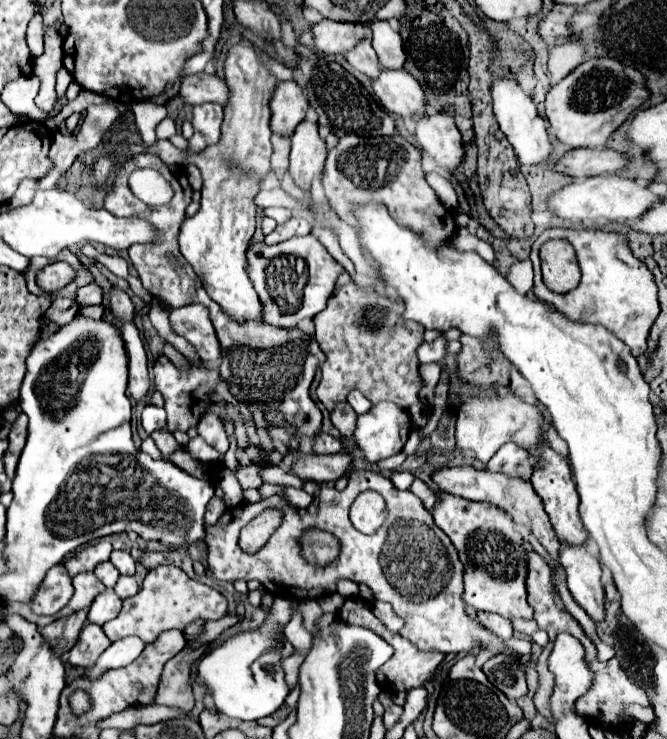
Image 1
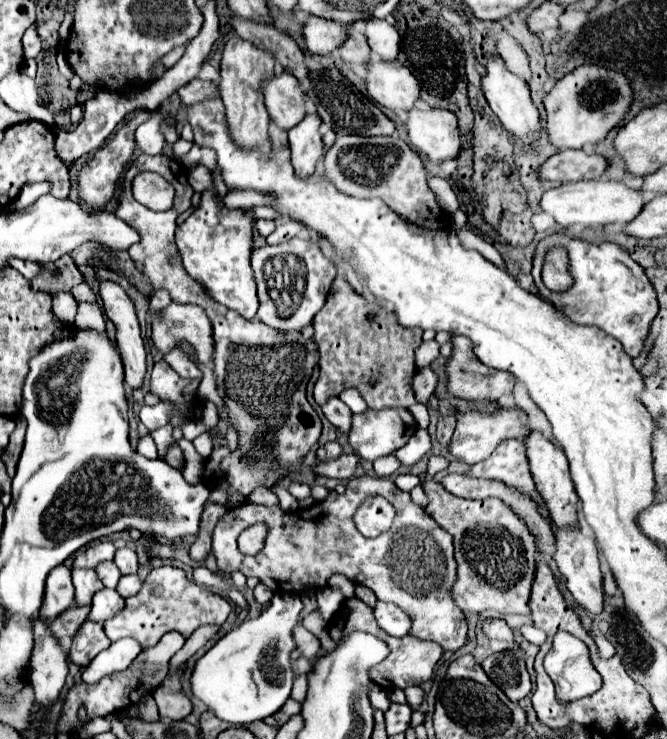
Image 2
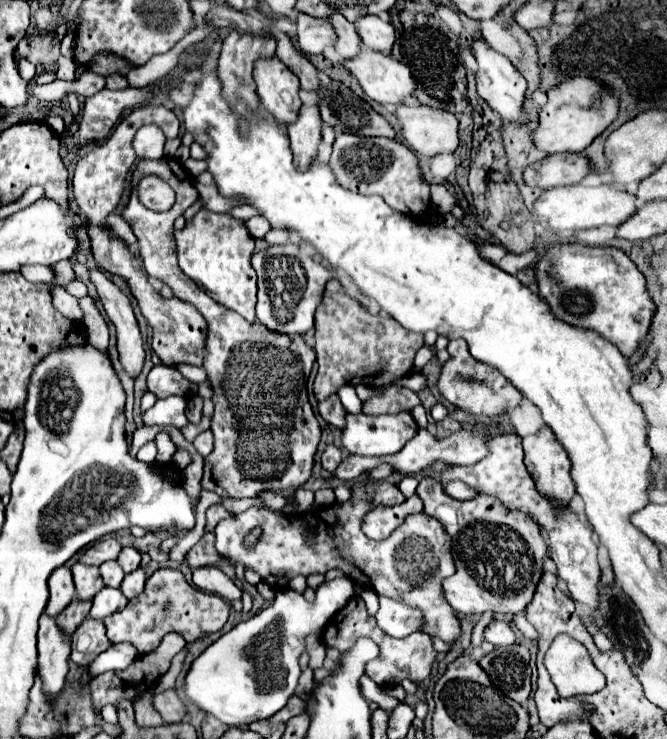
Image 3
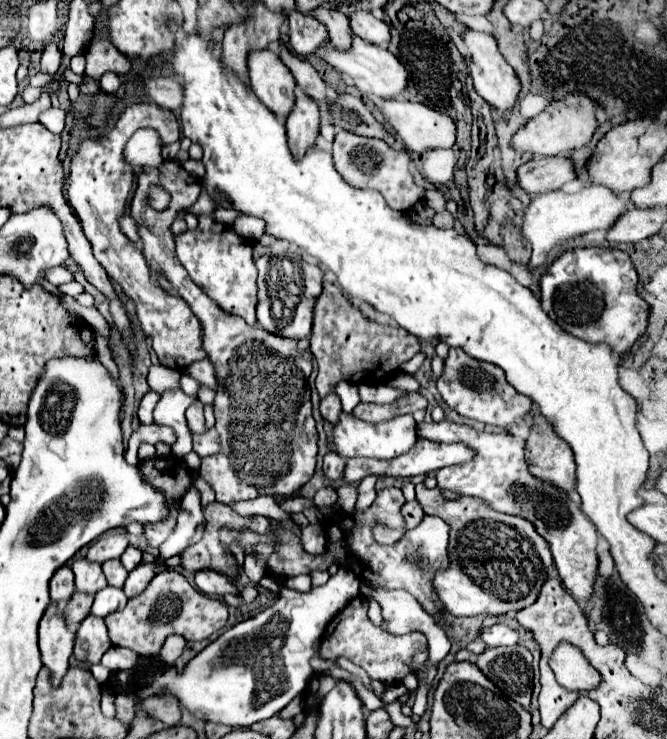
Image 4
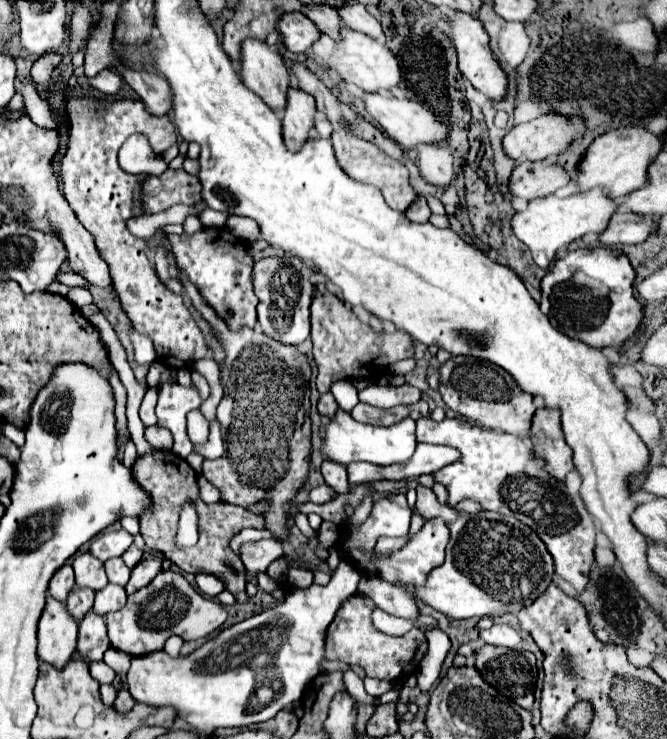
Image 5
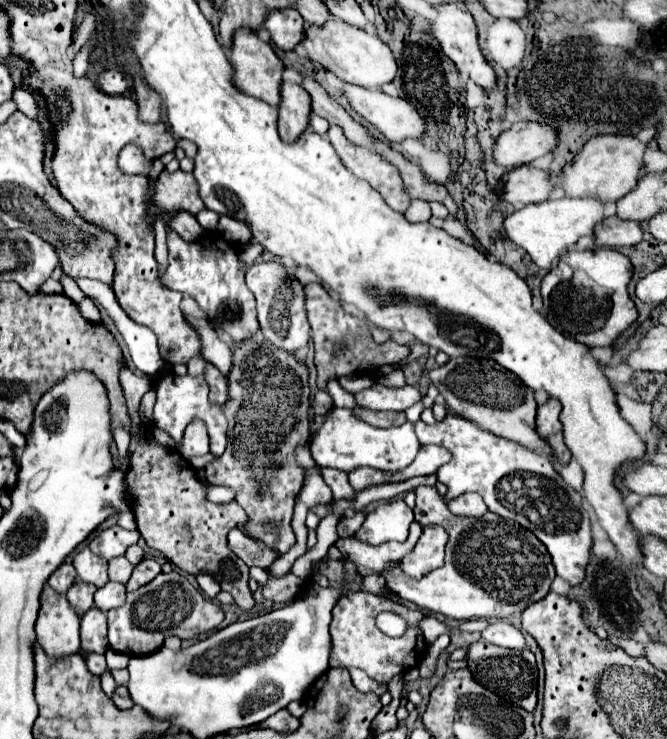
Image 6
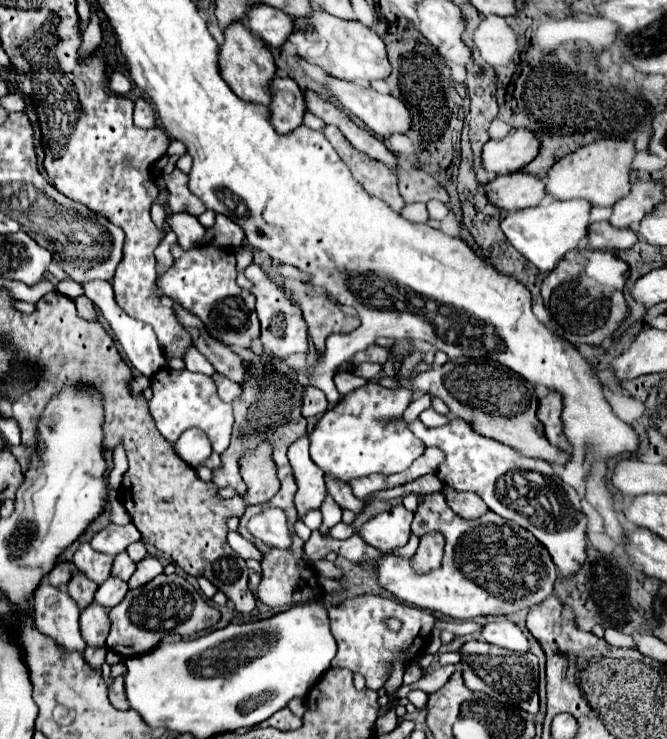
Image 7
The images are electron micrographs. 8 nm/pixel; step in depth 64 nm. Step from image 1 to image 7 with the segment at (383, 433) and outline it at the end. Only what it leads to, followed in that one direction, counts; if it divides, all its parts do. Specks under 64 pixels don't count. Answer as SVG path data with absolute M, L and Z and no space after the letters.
M368 382L346 394L334 408L324 412L310 432L310 458L326 474L344 484L370 474L390 476L406 470L424 452L424 444L408 430L402 412L408 408L412 392L408 388L384 388Z

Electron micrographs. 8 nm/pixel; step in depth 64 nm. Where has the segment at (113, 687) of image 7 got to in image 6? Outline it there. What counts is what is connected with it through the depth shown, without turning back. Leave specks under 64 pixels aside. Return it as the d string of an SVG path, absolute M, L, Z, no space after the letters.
M118 686L112 694L112 702L118 706L118 708L132 708L132 700L130 700L130 694L126 690L126 686Z

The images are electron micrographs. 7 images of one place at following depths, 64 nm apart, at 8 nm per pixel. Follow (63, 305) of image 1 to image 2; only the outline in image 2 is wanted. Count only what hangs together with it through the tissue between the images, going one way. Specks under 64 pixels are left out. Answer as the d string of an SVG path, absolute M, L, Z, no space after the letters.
M58 292L52 296L52 312L66 324L74 324L78 302L70 292Z

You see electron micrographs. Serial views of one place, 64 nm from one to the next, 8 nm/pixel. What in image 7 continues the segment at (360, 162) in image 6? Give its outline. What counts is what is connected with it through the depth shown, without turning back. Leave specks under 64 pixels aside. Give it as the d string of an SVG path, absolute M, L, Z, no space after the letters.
M324 126L322 132L328 138L328 142L334 146L338 156L346 162L352 176L364 186L364 190L368 194L384 200L396 212L400 212L404 206L404 200L398 192L396 174L392 170L388 170L382 162L370 160L368 156L358 152L352 144L348 144L344 134L336 126Z

